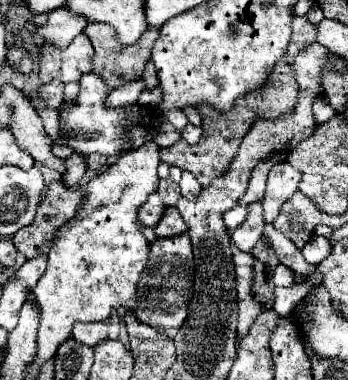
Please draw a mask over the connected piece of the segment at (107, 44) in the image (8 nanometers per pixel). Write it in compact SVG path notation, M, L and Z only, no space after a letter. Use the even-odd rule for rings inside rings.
M89 24L85 28L85 34L89 36L93 48L95 48L95 58L93 58L93 72L109 86L109 88L119 88L127 82L133 82L133 80L139 80L141 74L143 74L143 68L147 64L147 60L151 58L151 48L153 48L153 42L155 38L159 36L159 30L155 28L149 28L147 32L143 32L143 36L133 44L133 46L127 46L127 48L121 48L119 50L119 44L115 40L115 32L113 28L109 28L107 24Z

